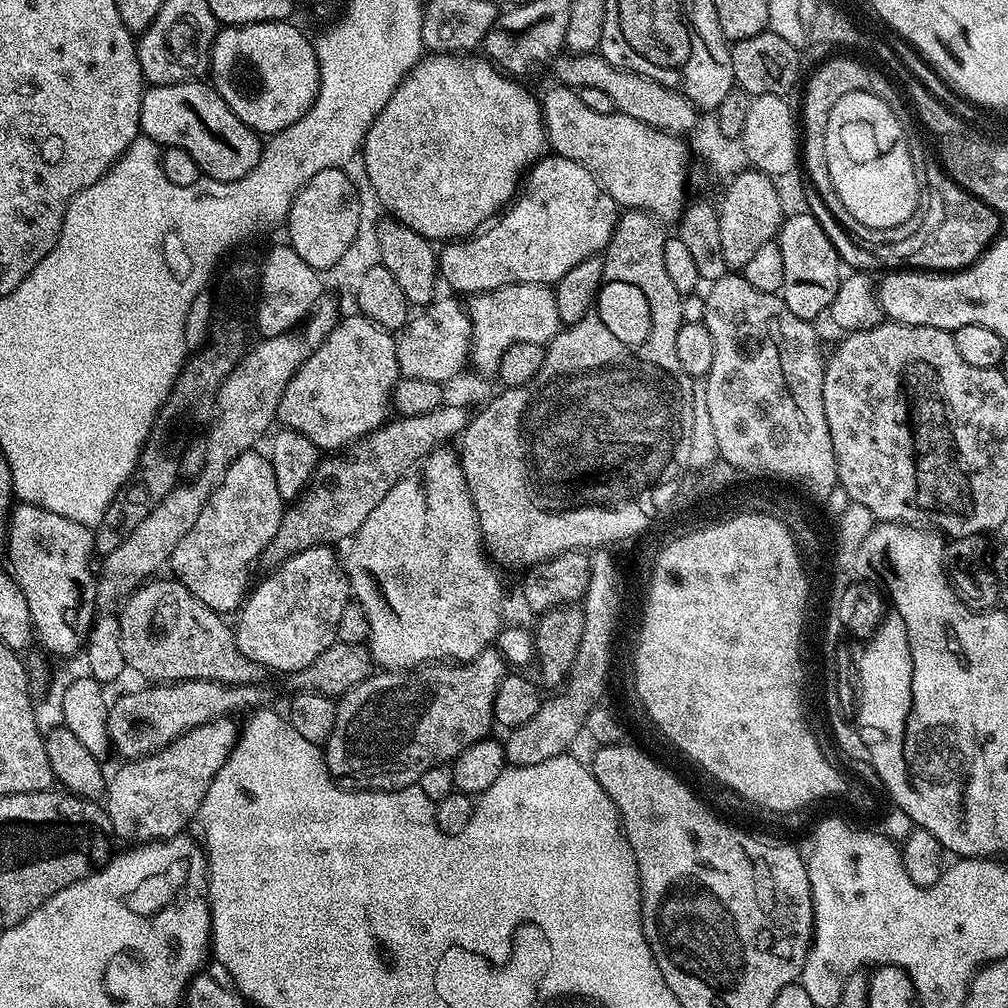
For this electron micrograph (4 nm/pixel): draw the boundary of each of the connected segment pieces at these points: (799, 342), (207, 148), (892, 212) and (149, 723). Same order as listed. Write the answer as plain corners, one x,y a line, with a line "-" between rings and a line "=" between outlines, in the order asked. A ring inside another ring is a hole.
725,274
722,278
711,281
708,294
703,297
705,304
705,314
702,323
706,326
706,330
710,330
710,338
714,338
714,362
710,366
706,377
706,403
708,409
710,409
710,423
714,425
714,438
718,440
719,459
730,459
735,461
735,464
747,465
748,468
769,468
776,469
776,472
787,472
793,474
793,479
802,479
803,481
811,482
815,484
816,488
823,493
823,497
831,497
835,493
838,487
838,477
836,474
836,459
834,458
834,442
830,442
830,426
826,426
826,410
824,409
824,403
822,402
822,382
824,381
824,365
826,363
825,357
820,357
820,340
816,337
816,332
813,321
803,320
798,318
794,314
790,314
790,310
786,306
783,295
775,292
763,292
762,290
754,290
754,286
750,286
750,282
746,282
746,278
743,274
=
197,78
180,84
145,87
140,98
140,131
164,148
178,146
186,150
207,179
234,182
254,170
262,155
262,140
234,110
230,110
215,87
204,82
=
872,91
842,94
826,122
826,163
842,204
862,226
896,227
910,218
919,202
914,153
908,149
901,117
=
182,680
179,682
164,682
159,686
148,686
141,692
128,692
115,701
111,701
108,710
108,738
111,747
118,755
124,756
125,761
138,760
141,756
151,756
153,752
160,752
168,744
174,743
183,732
189,732
200,724
218,719
219,716
236,714
239,708
259,710
271,705
272,692
267,683
259,684
221,684
212,680

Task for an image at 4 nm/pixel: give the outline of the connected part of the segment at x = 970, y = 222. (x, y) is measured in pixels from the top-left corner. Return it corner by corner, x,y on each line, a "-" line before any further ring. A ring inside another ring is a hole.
931,178
932,186
942,192
942,198
948,200
946,204
946,218
942,220
944,228
942,240
932,242
926,246
918,256
912,258
912,270
931,270
933,272
954,272
961,268
967,268
976,263
990,245
997,239
1001,231
1001,217
990,206
986,206
978,198
974,198
966,190
958,187
954,181
943,178
-
997,231
997,232
996,232

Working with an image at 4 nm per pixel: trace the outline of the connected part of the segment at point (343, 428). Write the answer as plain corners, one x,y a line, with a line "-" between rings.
363,314
355,315
345,315
336,323
332,333
324,339
323,346
314,350
312,357
292,375
292,381
284,391
280,408
276,411
276,420
283,427
300,432
314,442
317,450
328,454
339,453
336,452
339,448
347,449
386,423
390,416
390,397
395,393
396,383
402,379
396,353
397,337
389,329
379,328

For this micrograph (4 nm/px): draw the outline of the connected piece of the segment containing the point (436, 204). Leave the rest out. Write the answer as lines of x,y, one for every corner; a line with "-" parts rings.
428,54
408,71
403,82
394,90
390,102
386,102
386,106
374,118
362,149
368,184
376,191
377,198
392,211
389,213
395,219
410,226
410,230
422,234
427,240
451,242
473,235
481,225
491,221
497,213
512,203
528,169
545,155
548,148
548,135
544,129
544,116
540,113
540,100
537,97
524,96
524,88
516,80
519,79
513,78
507,71
501,70
493,61
480,54

